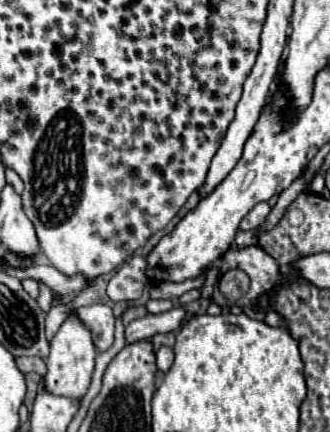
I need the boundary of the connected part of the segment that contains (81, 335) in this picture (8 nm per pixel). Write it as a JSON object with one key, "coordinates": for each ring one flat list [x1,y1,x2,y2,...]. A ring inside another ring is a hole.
{"coordinates":[[69,317,57,331,57,335,49,343,49,357,47,357,47,373,43,375,43,389,51,395,63,395,69,399,81,399,89,385,91,385,91,375,95,367,95,345,91,343,91,331,79,323,79,319]]}

